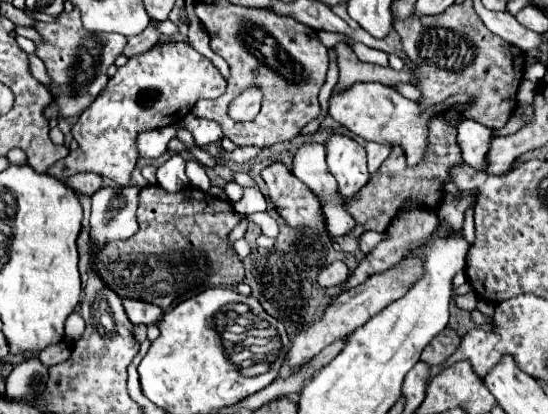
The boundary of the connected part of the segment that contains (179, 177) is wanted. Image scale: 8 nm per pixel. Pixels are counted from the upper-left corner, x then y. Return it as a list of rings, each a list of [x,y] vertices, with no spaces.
[[[177,153],[173,155],[167,163],[163,163],[159,169],[157,169],[157,179],[159,179],[159,185],[167,191],[167,193],[177,193],[185,187],[189,187],[189,177],[185,173],[185,159]]]

